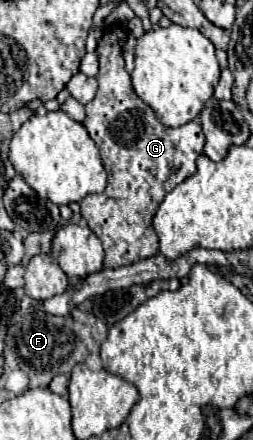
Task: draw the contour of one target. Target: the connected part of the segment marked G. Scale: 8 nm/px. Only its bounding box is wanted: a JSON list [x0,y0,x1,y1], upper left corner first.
[80,26,204,268]

